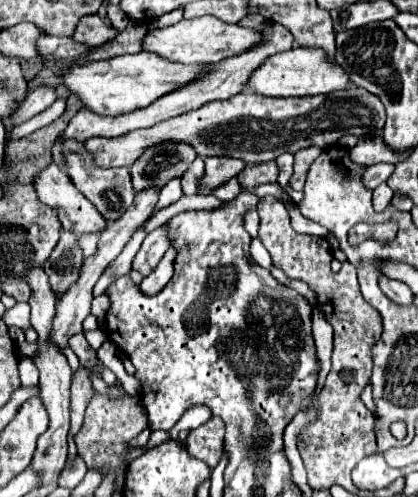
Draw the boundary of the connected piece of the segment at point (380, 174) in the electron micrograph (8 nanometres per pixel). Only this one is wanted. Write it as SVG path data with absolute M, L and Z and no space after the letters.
M375 164L375 166L369 166L363 172L363 182L367 182L367 186L371 186L371 188L377 188L381 182L385 182L391 176L393 170L395 170L393 164Z

